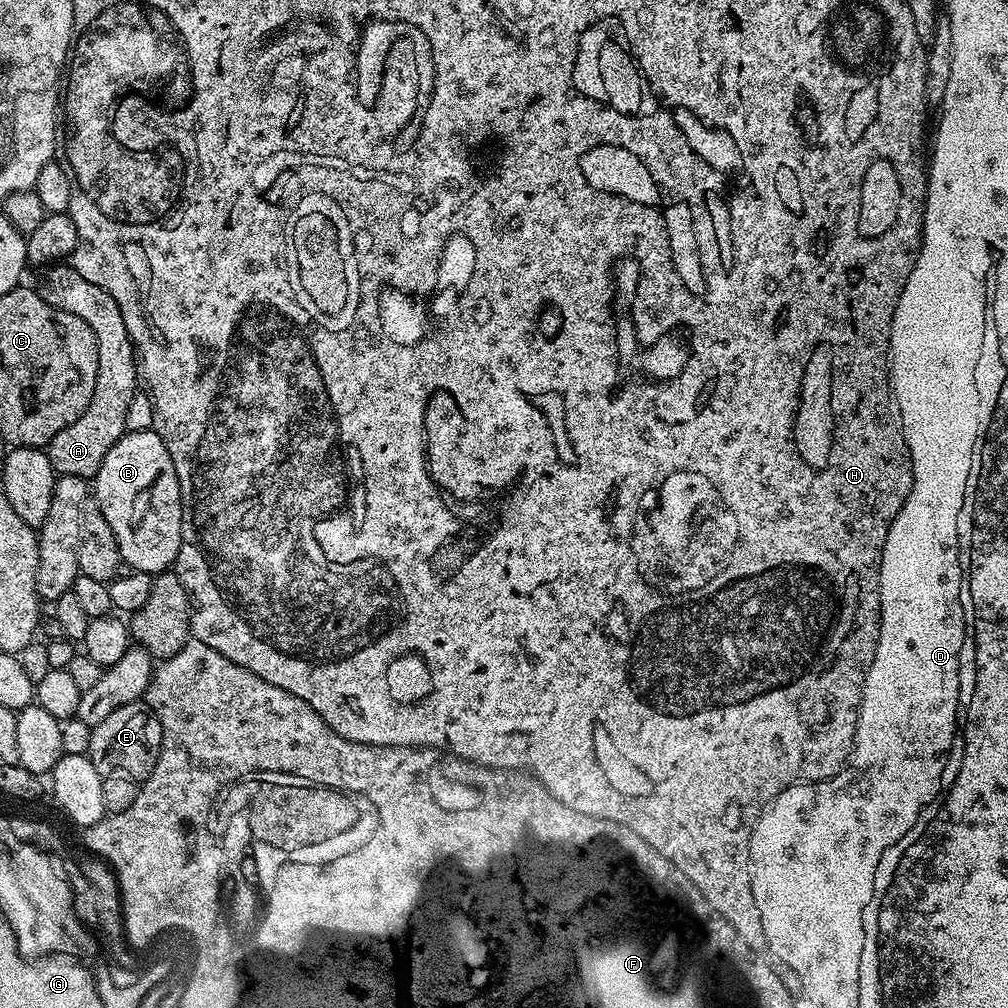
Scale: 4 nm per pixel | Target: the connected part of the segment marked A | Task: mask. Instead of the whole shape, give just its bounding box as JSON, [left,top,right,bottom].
[38,262,138,481]

